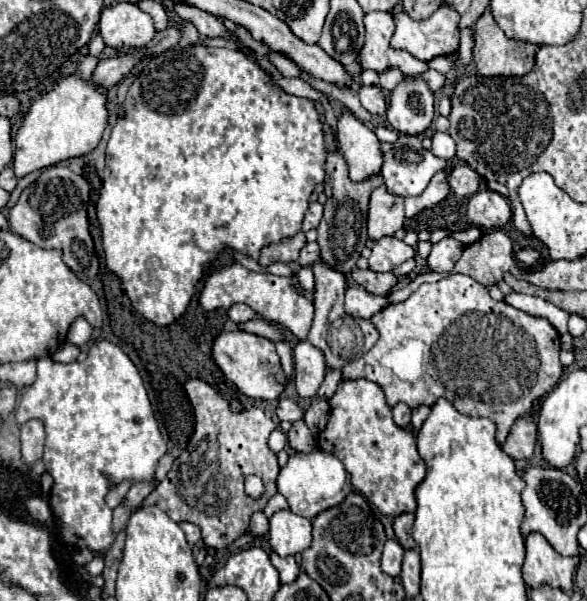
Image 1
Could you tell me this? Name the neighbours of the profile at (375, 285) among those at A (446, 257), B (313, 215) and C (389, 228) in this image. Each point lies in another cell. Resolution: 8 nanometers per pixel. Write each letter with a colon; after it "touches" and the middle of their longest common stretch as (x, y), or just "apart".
A: apart
B: apart
C: apart

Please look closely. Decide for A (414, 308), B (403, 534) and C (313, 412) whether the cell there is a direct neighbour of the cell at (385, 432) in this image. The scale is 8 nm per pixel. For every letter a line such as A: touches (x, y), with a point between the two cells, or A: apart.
A: touches (375, 383)
B: touches (404, 512)
C: touches (327, 418)

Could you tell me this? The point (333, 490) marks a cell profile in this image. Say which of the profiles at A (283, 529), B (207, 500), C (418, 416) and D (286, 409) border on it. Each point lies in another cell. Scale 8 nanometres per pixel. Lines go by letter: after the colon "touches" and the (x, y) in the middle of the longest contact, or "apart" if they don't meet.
A: touches (299, 515)
B: touches (276, 479)
C: apart
D: apart

